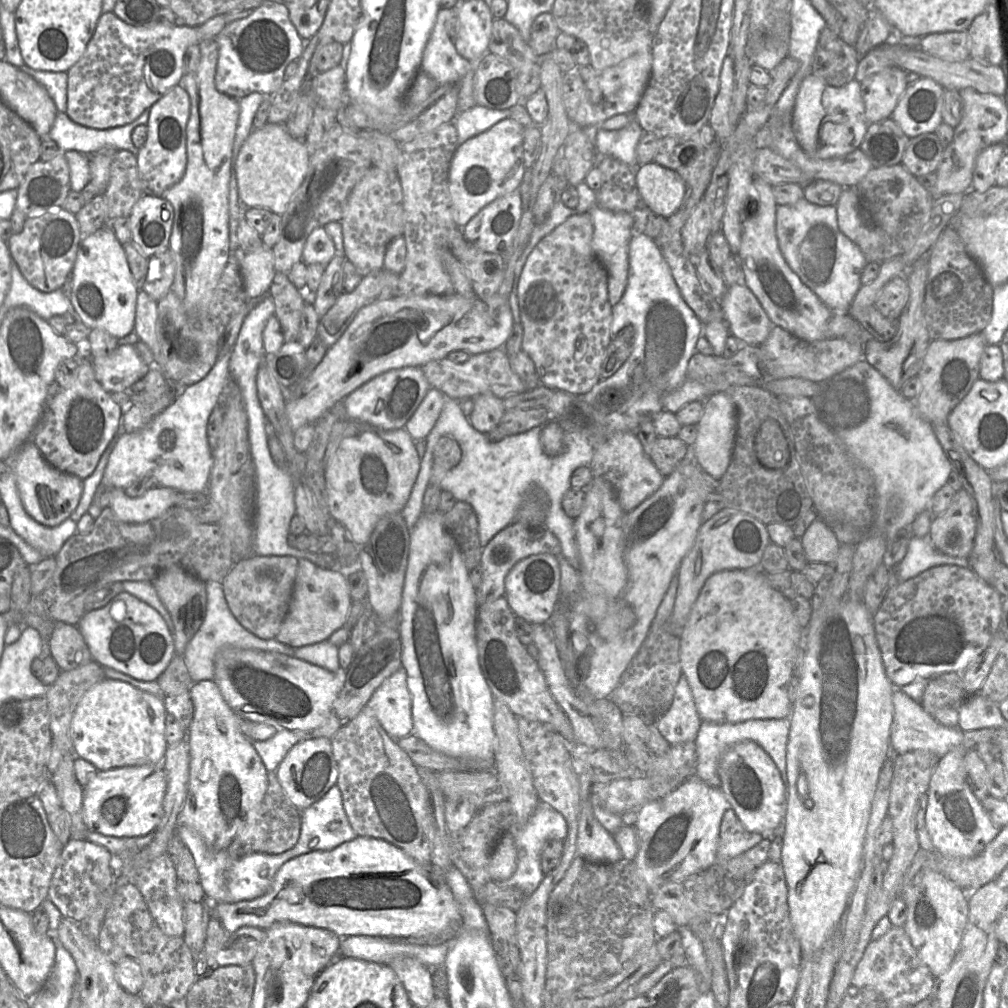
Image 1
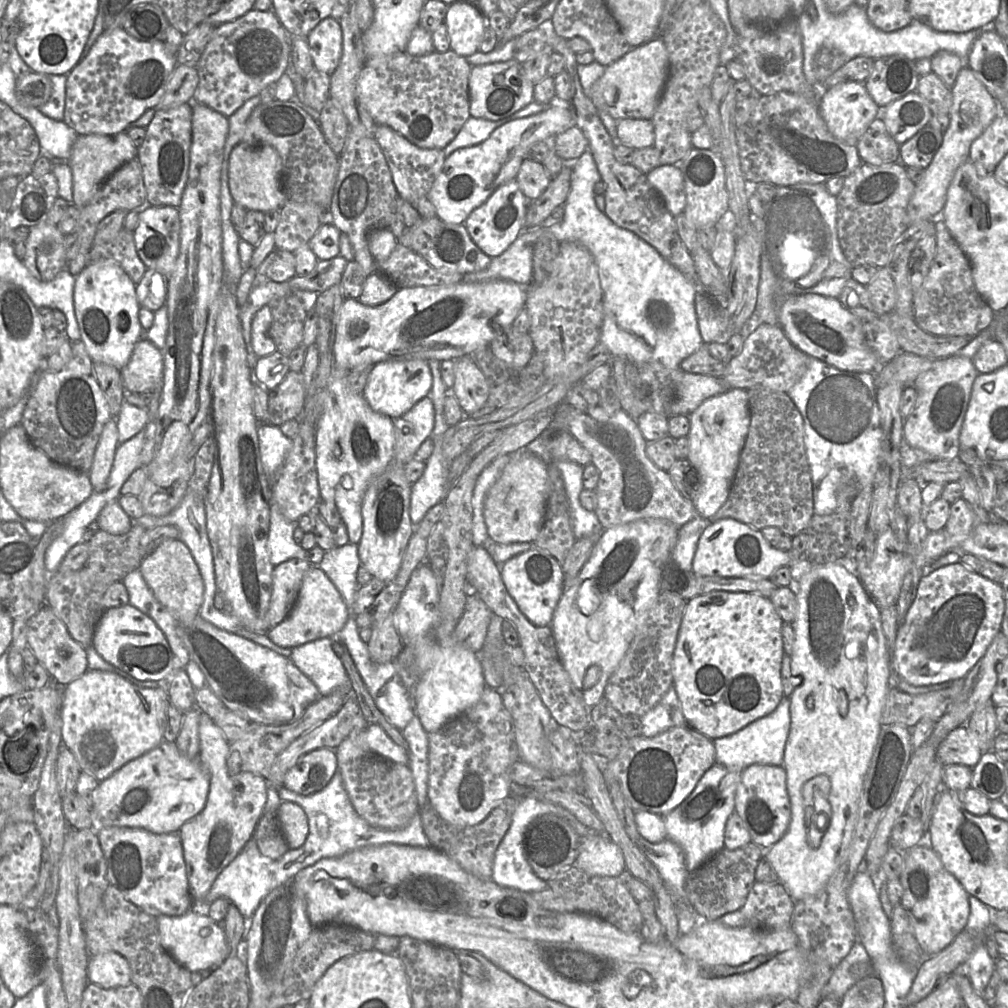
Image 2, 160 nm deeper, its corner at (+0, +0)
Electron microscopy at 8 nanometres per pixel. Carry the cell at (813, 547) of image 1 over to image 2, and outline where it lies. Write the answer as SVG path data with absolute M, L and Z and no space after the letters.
M723 518L709 523L702 531L693 558L692 572L698 576L744 577L753 580L770 578L771 574L782 566L788 566L790 560L803 560L805 553L793 549L783 551L772 546L764 537L761 530L734 518Z

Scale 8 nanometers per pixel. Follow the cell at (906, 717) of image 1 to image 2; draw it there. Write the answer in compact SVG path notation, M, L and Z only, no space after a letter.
M966 725L953 729L936 752L936 759L944 766L963 765L973 769L982 757L977 738Z

